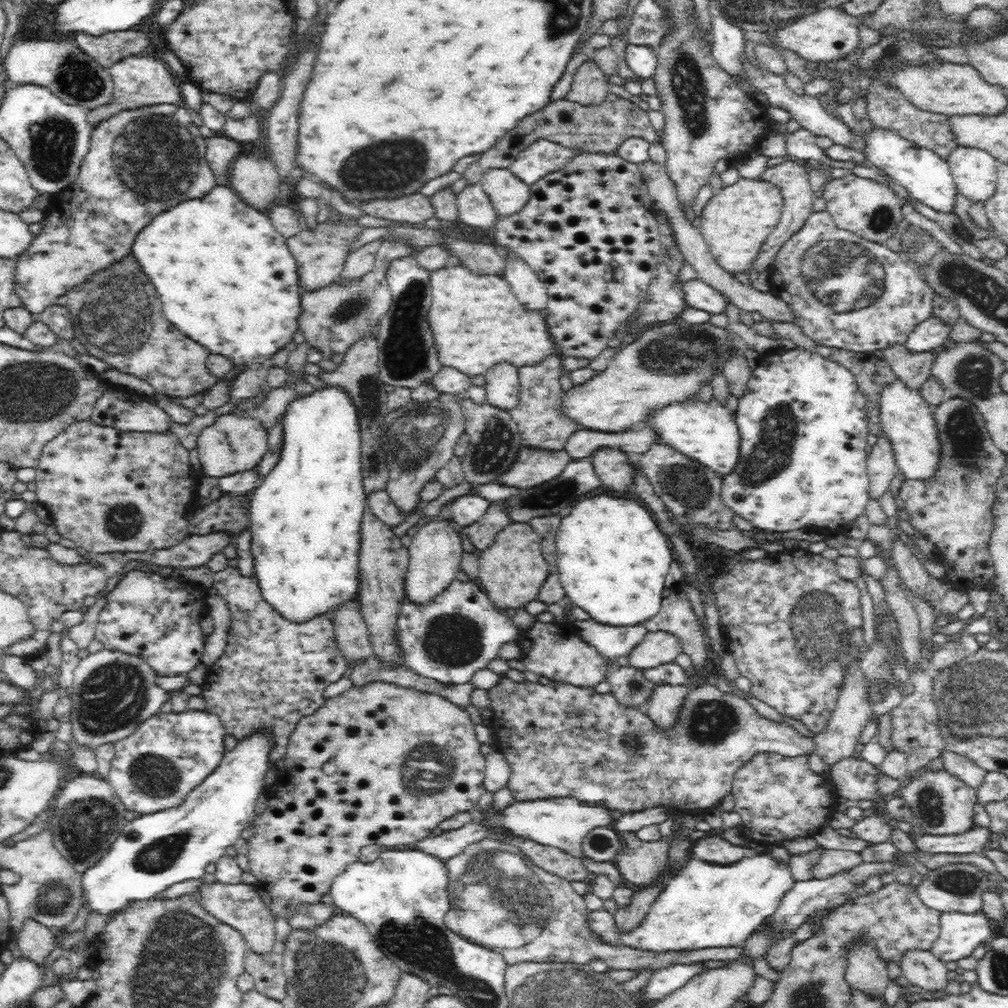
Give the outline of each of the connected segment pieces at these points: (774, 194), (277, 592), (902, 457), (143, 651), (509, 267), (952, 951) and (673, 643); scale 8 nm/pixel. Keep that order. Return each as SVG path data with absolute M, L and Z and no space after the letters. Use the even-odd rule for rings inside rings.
M741 178L732 186L715 190L700 215L699 231L714 260L729 273L746 273L766 238L780 223L784 196L770 182Z
M329 384L324 390L315 389L308 396L296 394L292 402L288 402L281 415L283 426L283 443L281 444L280 459L272 470L261 480L260 486L250 493L249 500L249 529L252 533L252 552L255 564L255 575L258 577L260 590L264 600L268 601L279 613L292 622L304 622L318 614L324 615L334 611L338 604L350 600L359 591L360 577L358 570L358 550L360 548L360 527L363 512L366 508L366 493L363 485L362 446L359 425L359 412L349 392L341 386Z
M896 378L880 389L878 408L881 435L892 445L898 472L912 480L926 480L934 476L941 452L938 431L932 406L924 400L919 390L910 388L903 380Z
M130 569L107 594L107 603L96 623L95 638L105 649L144 658L158 676L187 674L201 664L204 651L198 614L204 596L204 590L193 583Z
M510 251L507 254L505 273L502 277L510 285L510 290L527 310L544 313L548 298L544 283L524 261Z
M983 910L978 912L940 913L940 935L932 944L936 958L946 963L972 957L972 952L999 935L996 924Z
M664 631L647 632L647 635L632 649L628 656L630 667L644 672L672 663L683 652L681 640Z

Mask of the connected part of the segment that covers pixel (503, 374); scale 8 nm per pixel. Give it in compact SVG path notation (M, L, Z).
M508 362L496 364L485 374L487 402L492 406L511 411L519 403L520 379L519 367Z

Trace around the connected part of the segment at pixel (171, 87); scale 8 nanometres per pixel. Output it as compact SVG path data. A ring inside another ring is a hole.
M134 55L123 58L106 69L113 78L114 98L107 105L87 111L87 119L92 127L101 120L106 120L106 118L124 110L154 104L183 104L177 76L166 63L156 60L154 57Z

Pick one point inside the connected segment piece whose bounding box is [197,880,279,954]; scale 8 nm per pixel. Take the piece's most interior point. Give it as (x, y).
(240, 905)

